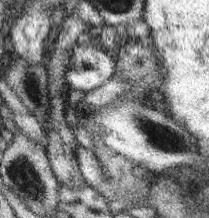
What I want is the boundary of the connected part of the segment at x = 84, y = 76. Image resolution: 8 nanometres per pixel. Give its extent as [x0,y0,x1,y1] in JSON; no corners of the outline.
[67,41,114,92]

